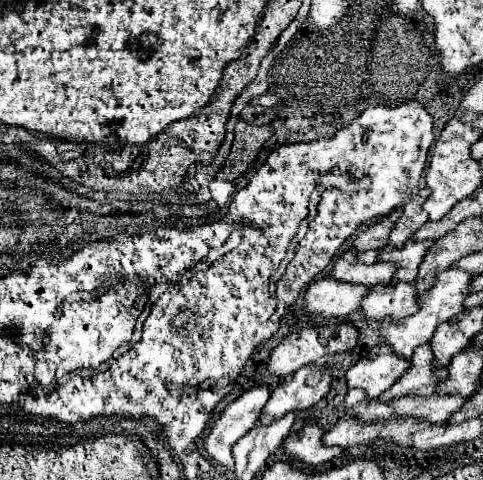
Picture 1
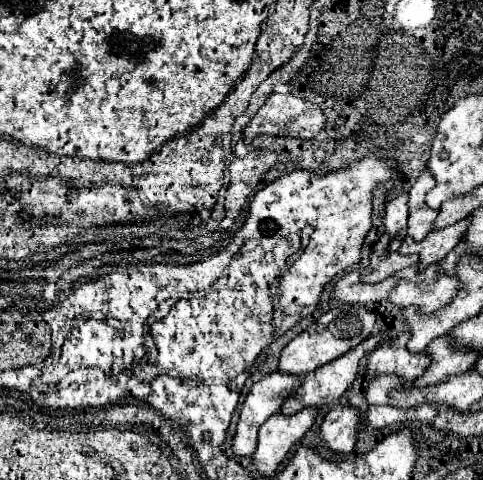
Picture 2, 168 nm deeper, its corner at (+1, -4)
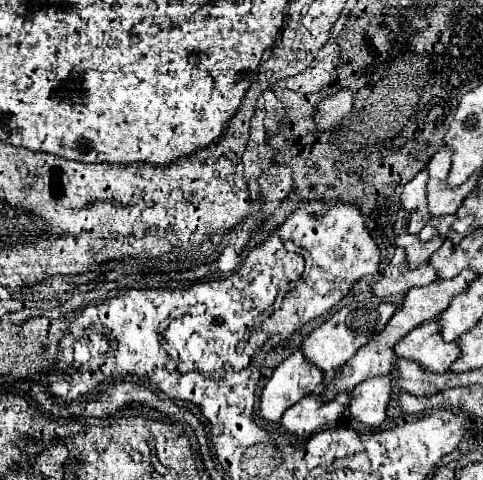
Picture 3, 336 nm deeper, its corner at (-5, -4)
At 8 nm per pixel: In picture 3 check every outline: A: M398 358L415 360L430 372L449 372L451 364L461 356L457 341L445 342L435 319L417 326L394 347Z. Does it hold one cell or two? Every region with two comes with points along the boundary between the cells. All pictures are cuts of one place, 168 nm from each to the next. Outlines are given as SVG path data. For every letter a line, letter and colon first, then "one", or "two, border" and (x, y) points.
A: one

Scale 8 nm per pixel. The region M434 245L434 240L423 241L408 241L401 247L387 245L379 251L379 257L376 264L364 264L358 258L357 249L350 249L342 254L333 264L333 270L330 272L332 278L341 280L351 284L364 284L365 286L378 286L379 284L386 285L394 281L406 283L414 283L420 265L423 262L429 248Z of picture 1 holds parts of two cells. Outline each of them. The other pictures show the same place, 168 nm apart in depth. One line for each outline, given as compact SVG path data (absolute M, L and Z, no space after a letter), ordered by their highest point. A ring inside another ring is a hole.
M434 240L408 241L401 247L387 245L379 251L379 261L393 262L398 265L394 281L414 283L420 265L429 248L434 245Z
M350 249L342 254L333 264L332 278L351 284L365 286L386 285L393 282L398 265L393 262L377 261L376 264L364 264L357 256L357 249Z

